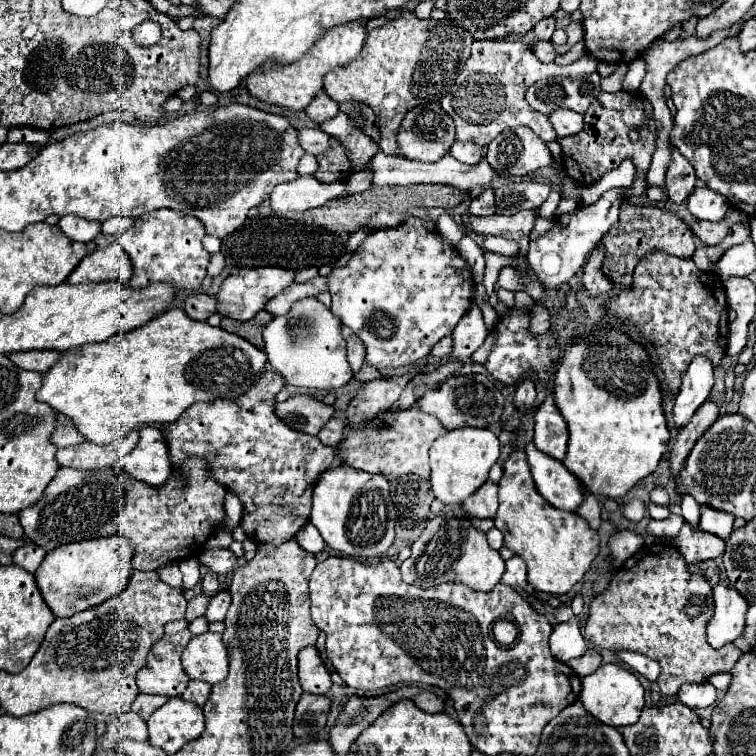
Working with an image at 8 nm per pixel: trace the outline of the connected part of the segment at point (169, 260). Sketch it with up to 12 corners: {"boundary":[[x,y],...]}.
{"boundary":[[160,209],[116,237],[132,289],[198,291],[210,263],[202,221]]}

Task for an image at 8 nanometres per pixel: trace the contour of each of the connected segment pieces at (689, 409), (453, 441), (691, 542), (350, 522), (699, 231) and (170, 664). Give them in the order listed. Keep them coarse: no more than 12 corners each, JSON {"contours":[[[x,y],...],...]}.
{"contours":[[[696,357],[674,403],[678,429],[708,399],[712,363]],[[460,427],[430,447],[430,483],[462,503],[500,457],[490,429]],[[684,523],[668,543],[686,563],[716,559],[724,539]],[[338,465],[320,475],[310,523],[348,557],[394,543],[388,481]],[[728,209],[722,221],[696,221],[690,229],[706,245],[718,245],[744,219]],[[188,629],[164,635],[138,671],[140,693],[178,697],[188,685],[180,653]]]}

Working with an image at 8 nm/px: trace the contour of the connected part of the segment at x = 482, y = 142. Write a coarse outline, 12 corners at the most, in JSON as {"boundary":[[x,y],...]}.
{"boundary":[[474,41],[442,109],[456,139],[506,127],[556,139],[526,91],[594,73],[584,55],[542,63],[524,41]]}

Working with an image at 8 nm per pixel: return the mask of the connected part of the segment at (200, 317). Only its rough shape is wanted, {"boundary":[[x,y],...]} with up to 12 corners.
{"boundary":[[208,293],[190,295],[184,311],[206,321],[218,311],[218,299]]}

